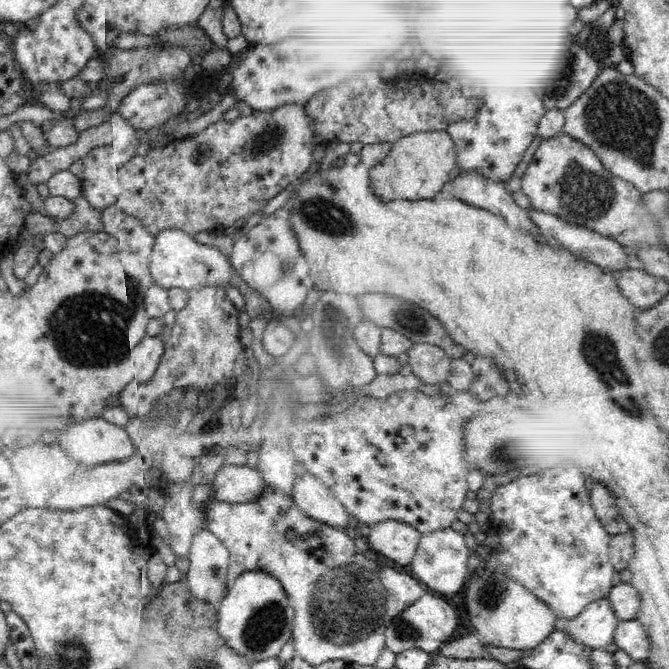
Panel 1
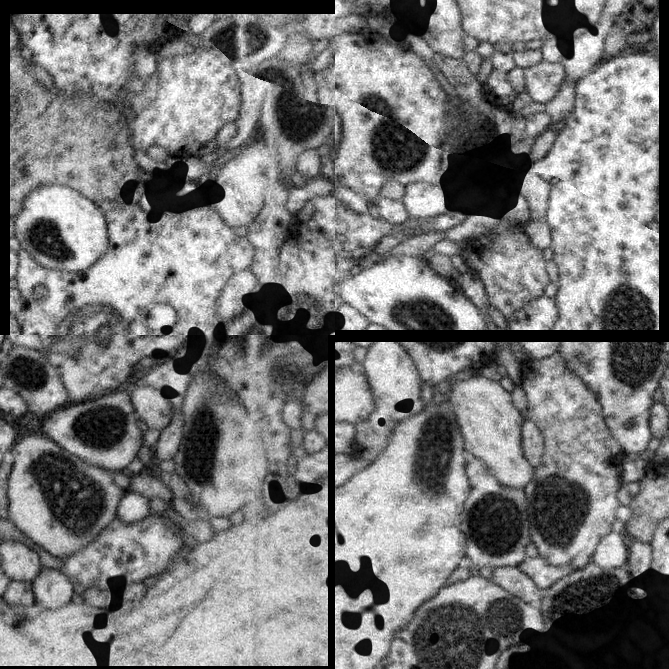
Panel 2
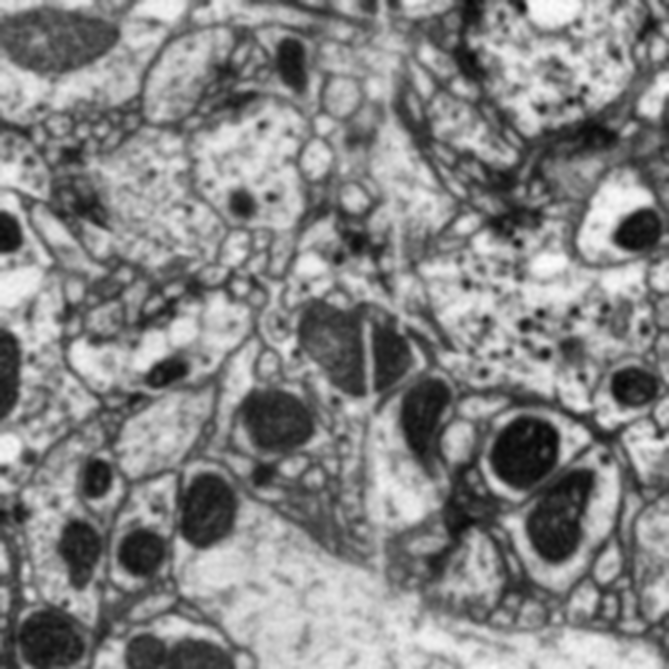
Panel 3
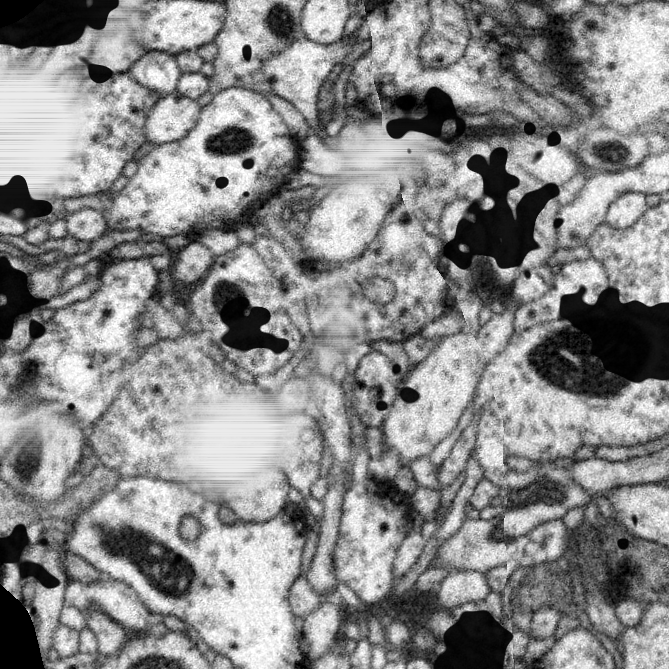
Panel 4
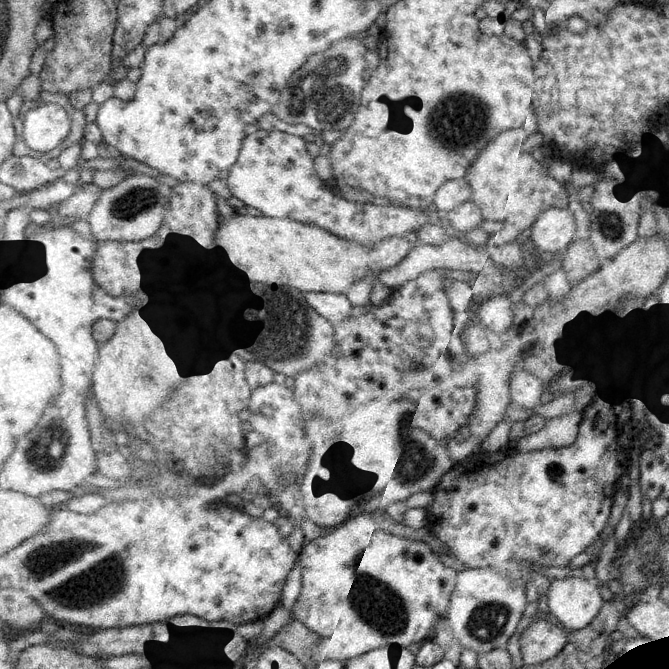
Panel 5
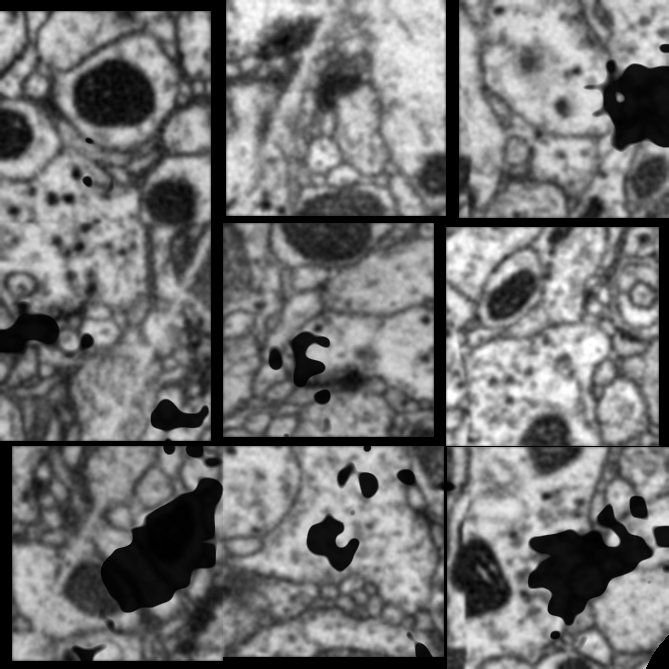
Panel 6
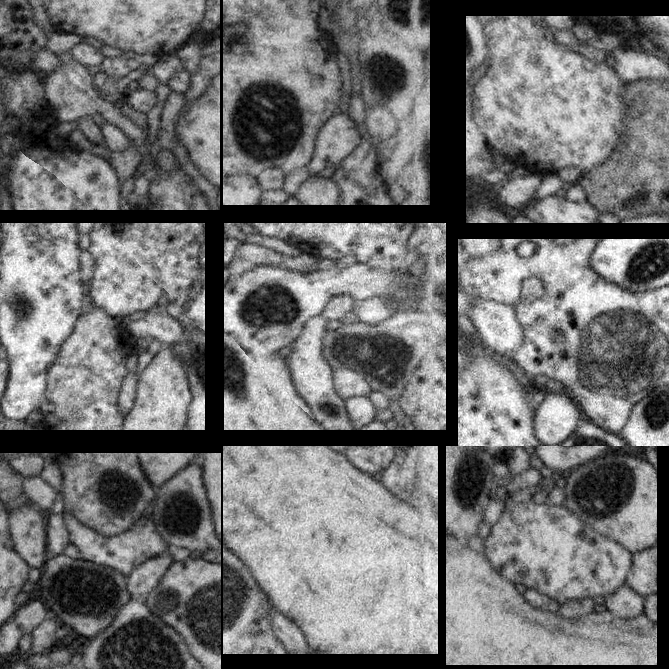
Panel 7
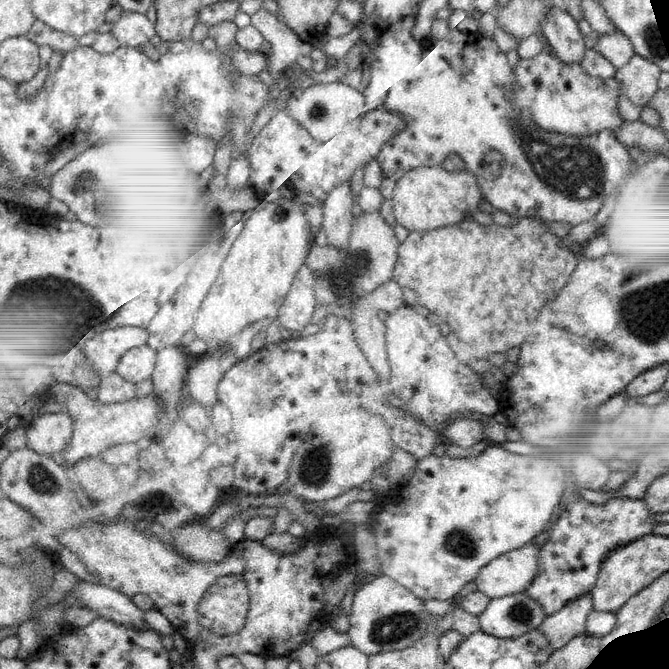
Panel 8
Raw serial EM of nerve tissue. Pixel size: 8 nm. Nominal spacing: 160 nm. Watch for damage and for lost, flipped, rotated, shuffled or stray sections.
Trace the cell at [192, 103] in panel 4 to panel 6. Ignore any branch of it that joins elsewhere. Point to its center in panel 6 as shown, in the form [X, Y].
[82, 21]

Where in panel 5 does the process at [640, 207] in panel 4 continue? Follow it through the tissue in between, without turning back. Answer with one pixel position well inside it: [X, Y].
[554, 228]

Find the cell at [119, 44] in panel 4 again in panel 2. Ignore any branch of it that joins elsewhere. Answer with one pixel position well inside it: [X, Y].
[19, 563]

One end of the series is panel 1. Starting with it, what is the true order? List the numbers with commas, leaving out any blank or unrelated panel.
1, 7, 2, 3, 6, 5, 8, 4

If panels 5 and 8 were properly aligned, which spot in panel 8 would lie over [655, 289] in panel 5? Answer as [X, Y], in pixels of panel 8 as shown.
[54, 546]

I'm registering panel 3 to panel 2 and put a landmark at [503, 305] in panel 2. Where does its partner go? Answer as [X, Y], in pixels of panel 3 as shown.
[115, 350]

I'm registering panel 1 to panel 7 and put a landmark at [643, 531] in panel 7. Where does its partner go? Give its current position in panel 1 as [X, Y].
[540, 627]

